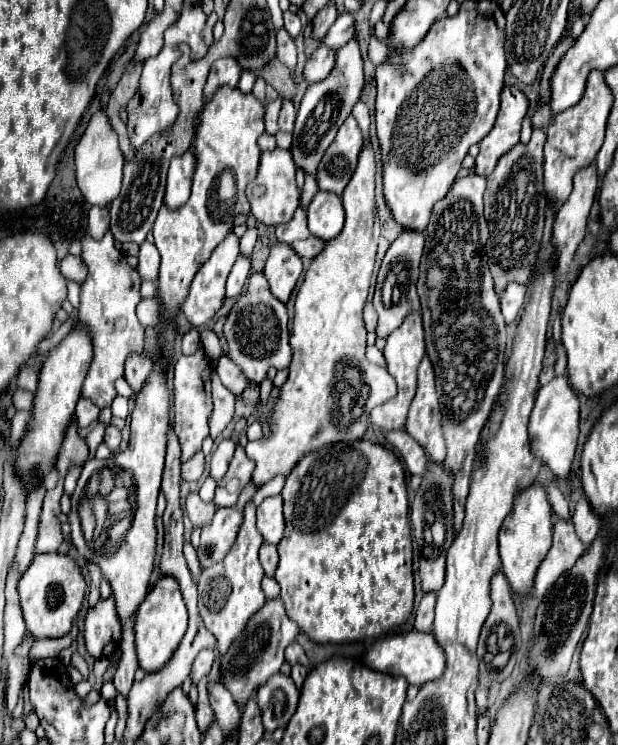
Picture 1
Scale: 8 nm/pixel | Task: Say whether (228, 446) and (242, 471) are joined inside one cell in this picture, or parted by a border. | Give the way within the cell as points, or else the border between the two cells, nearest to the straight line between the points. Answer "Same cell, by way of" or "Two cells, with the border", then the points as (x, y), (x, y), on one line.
Two cells, with the border (217, 484), (224, 478), (224, 475), (227, 473), (230, 461), (234, 456), (237, 444)

